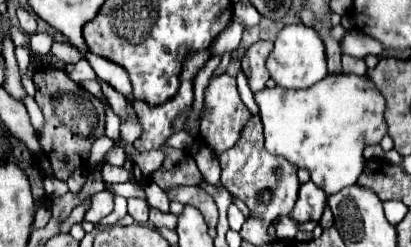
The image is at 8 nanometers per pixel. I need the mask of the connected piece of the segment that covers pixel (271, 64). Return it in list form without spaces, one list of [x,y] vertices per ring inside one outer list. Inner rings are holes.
[[[304,24],[284,26],[278,32],[274,48],[272,48],[272,52],[266,60],[266,68],[270,72],[270,78],[282,88],[304,90],[304,88],[310,88],[316,82],[320,82],[328,74],[326,54],[324,54],[324,44],[322,44],[320,34],[314,28],[308,28]]]

